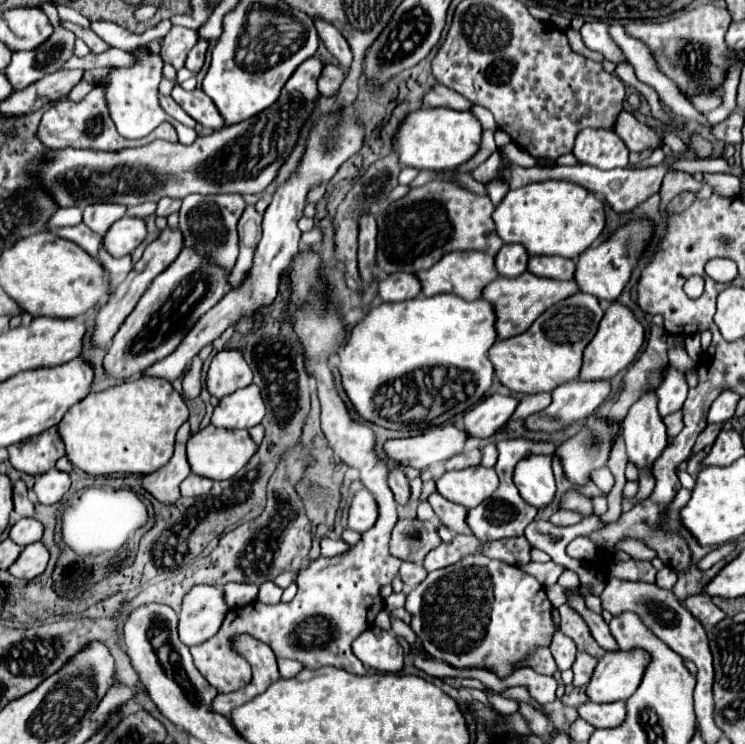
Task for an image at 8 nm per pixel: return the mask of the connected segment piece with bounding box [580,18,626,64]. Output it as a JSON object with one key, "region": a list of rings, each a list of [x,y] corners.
{"region":[[[593,18],[582,26],[580,34],[582,34],[584,44],[586,44],[590,50],[596,50],[596,52],[604,54],[606,60],[610,60],[610,62],[614,62],[614,64],[618,64],[620,60],[626,62],[626,56],[624,56],[622,50],[616,46],[616,42],[612,40],[608,29],[609,24],[606,21]]]}

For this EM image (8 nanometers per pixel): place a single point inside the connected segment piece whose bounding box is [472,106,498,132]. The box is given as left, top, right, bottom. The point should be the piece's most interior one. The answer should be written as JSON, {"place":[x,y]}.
{"place":[486,119]}

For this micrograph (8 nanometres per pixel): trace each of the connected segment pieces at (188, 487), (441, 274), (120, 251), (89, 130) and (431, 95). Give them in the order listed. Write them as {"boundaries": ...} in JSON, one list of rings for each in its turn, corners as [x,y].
{"boundaries":[[[[190,474],[180,486],[182,496],[205,496],[210,492],[210,488],[212,488],[212,482],[198,474]]],[[[454,251],[446,254],[434,268],[426,272],[418,272],[418,278],[422,282],[422,294],[434,296],[442,292],[456,294],[468,302],[482,298],[482,290],[486,284],[490,284],[494,278],[498,278],[498,270],[494,268],[494,256],[486,256],[486,252],[480,251]]],[[[124,216],[104,236],[104,246],[112,256],[132,254],[134,248],[146,238],[146,224],[142,218]]],[[[96,86],[90,94],[84,96],[80,102],[72,102],[68,98],[56,102],[50,110],[44,112],[42,124],[38,126],[38,140],[46,144],[48,148],[92,148],[92,150],[124,150],[132,146],[144,146],[154,140],[166,140],[166,142],[178,142],[178,136],[170,124],[160,124],[152,134],[148,134],[148,140],[126,140],[118,136],[114,122],[110,120],[106,102],[104,102],[104,92],[100,86]]],[[[436,84],[426,96],[424,96],[424,104],[430,104],[434,108],[438,106],[444,106],[444,108],[452,108],[452,110],[470,110],[474,106],[474,102],[466,100],[464,96],[460,96],[458,92],[442,86],[442,84]]]]}

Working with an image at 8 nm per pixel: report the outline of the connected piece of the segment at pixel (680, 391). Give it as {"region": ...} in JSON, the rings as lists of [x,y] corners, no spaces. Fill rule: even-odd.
{"region":[[[668,366],[666,370],[666,380],[662,382],[662,386],[656,390],[658,396],[658,412],[660,416],[668,416],[672,412],[678,412],[686,400],[688,394],[688,384],[682,378],[680,372],[676,372],[672,366]]]}

